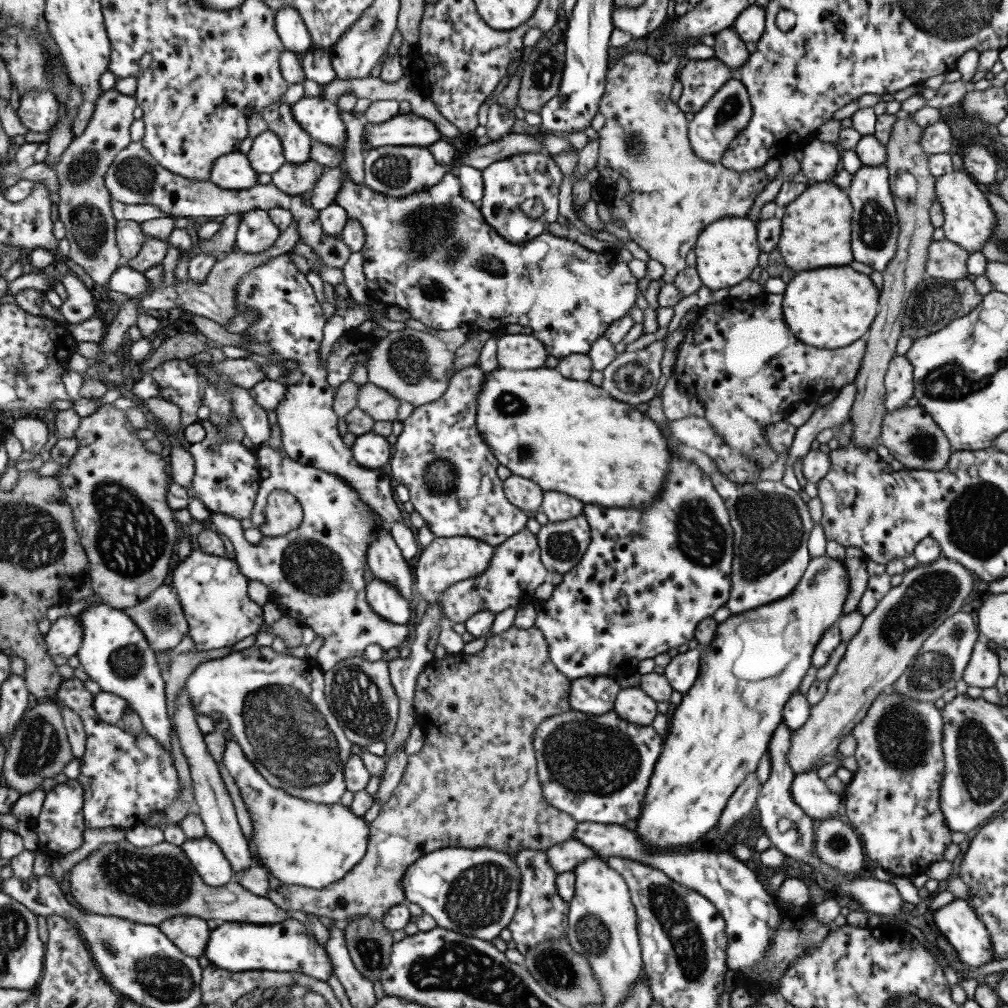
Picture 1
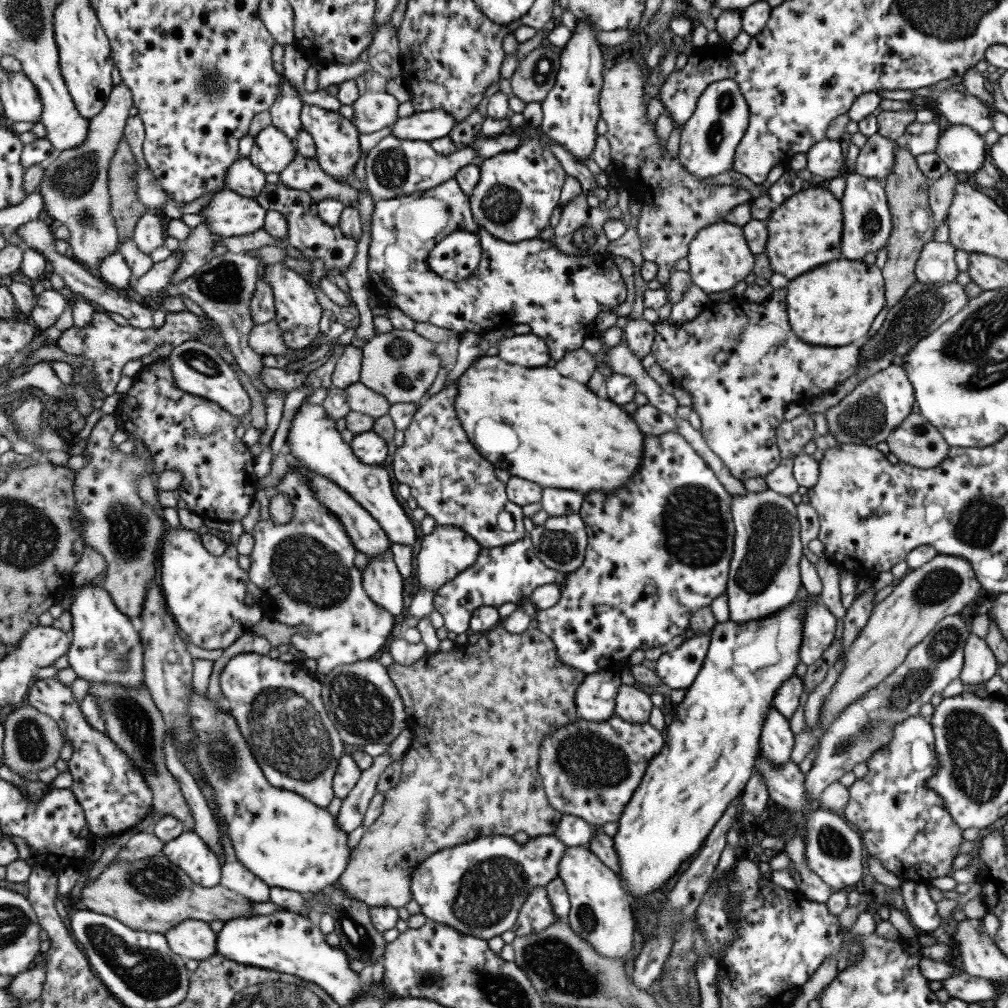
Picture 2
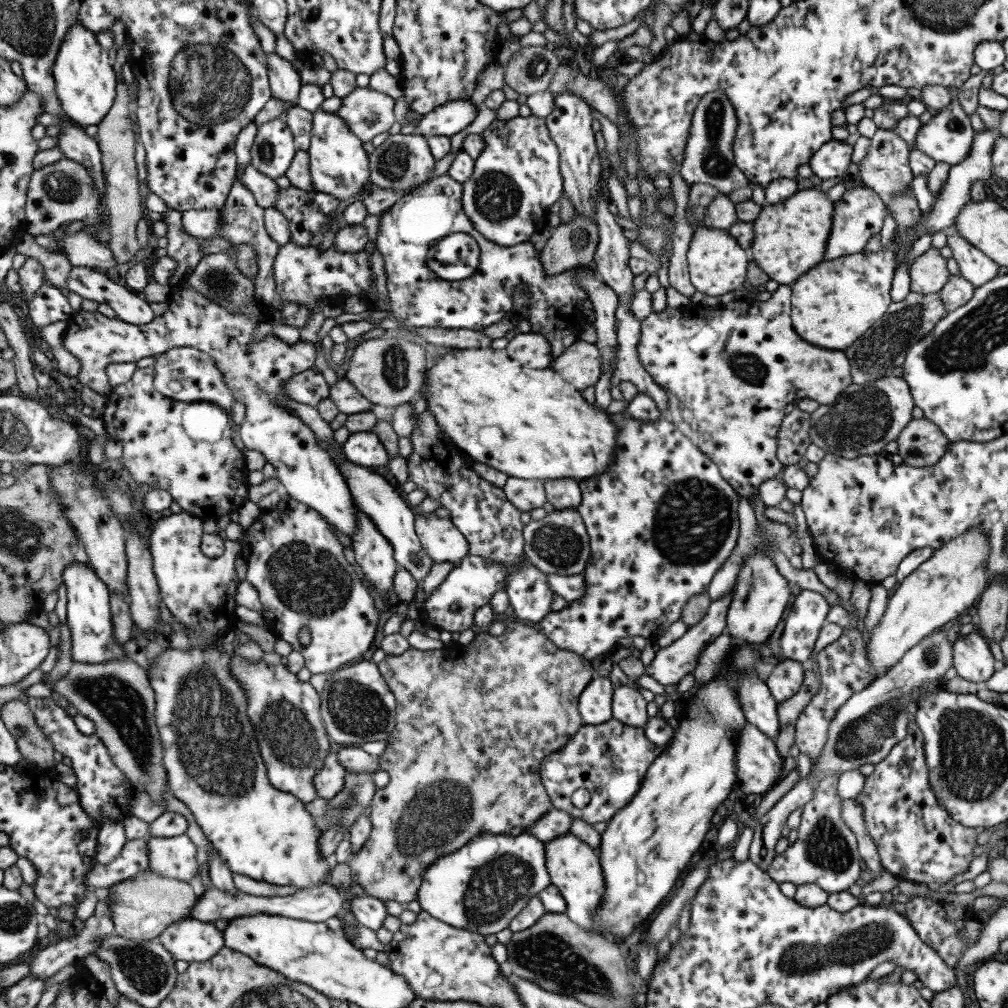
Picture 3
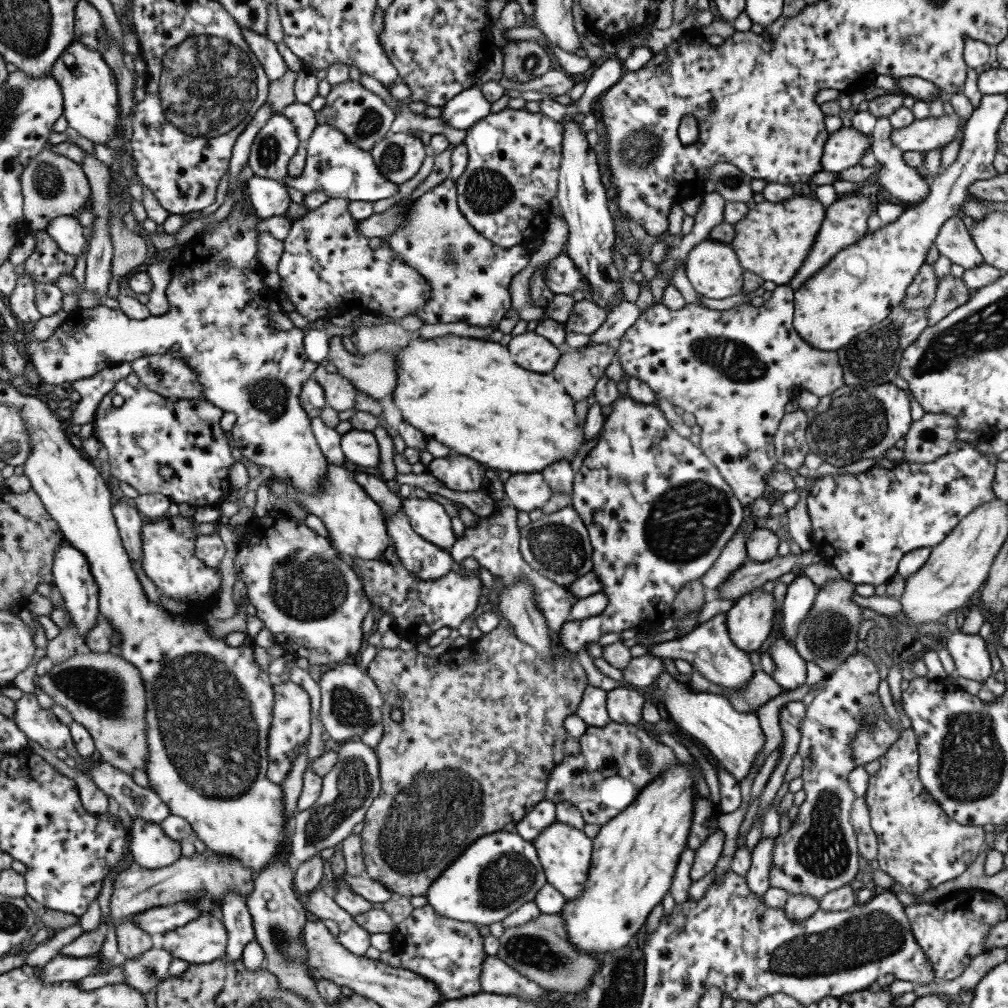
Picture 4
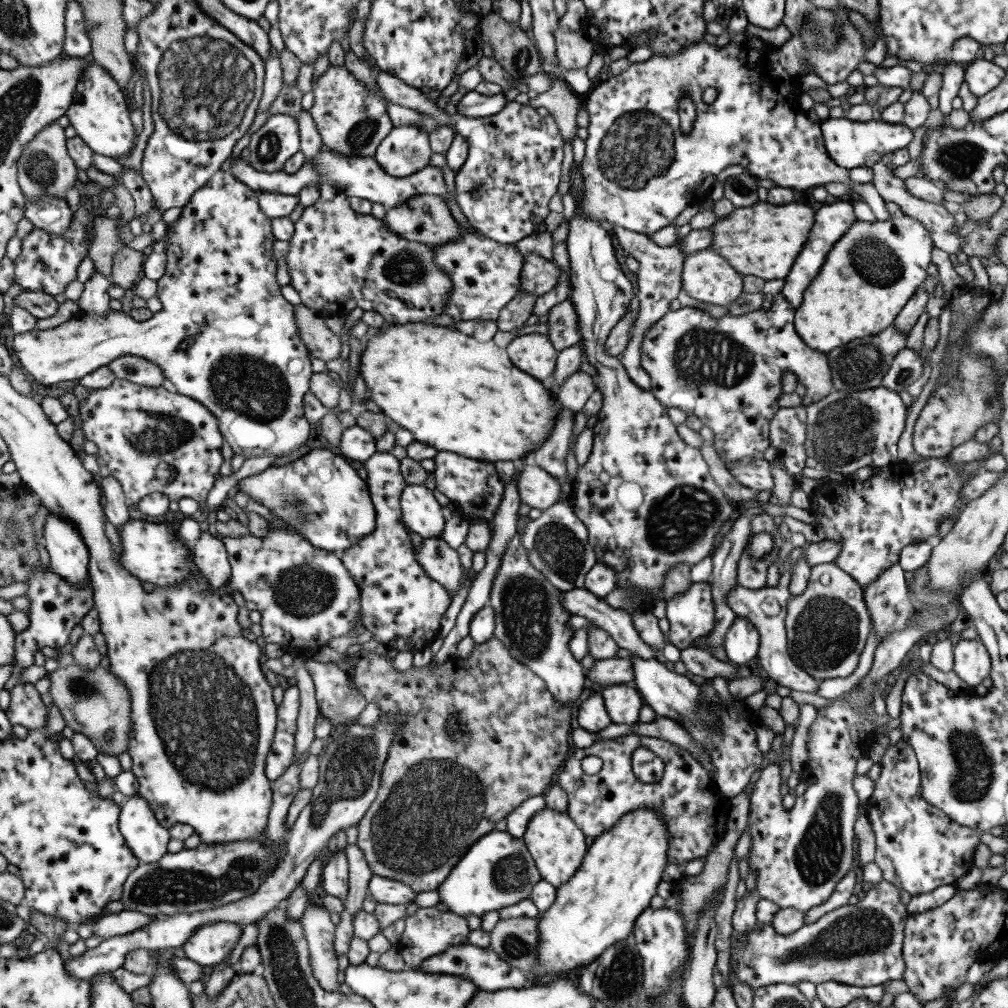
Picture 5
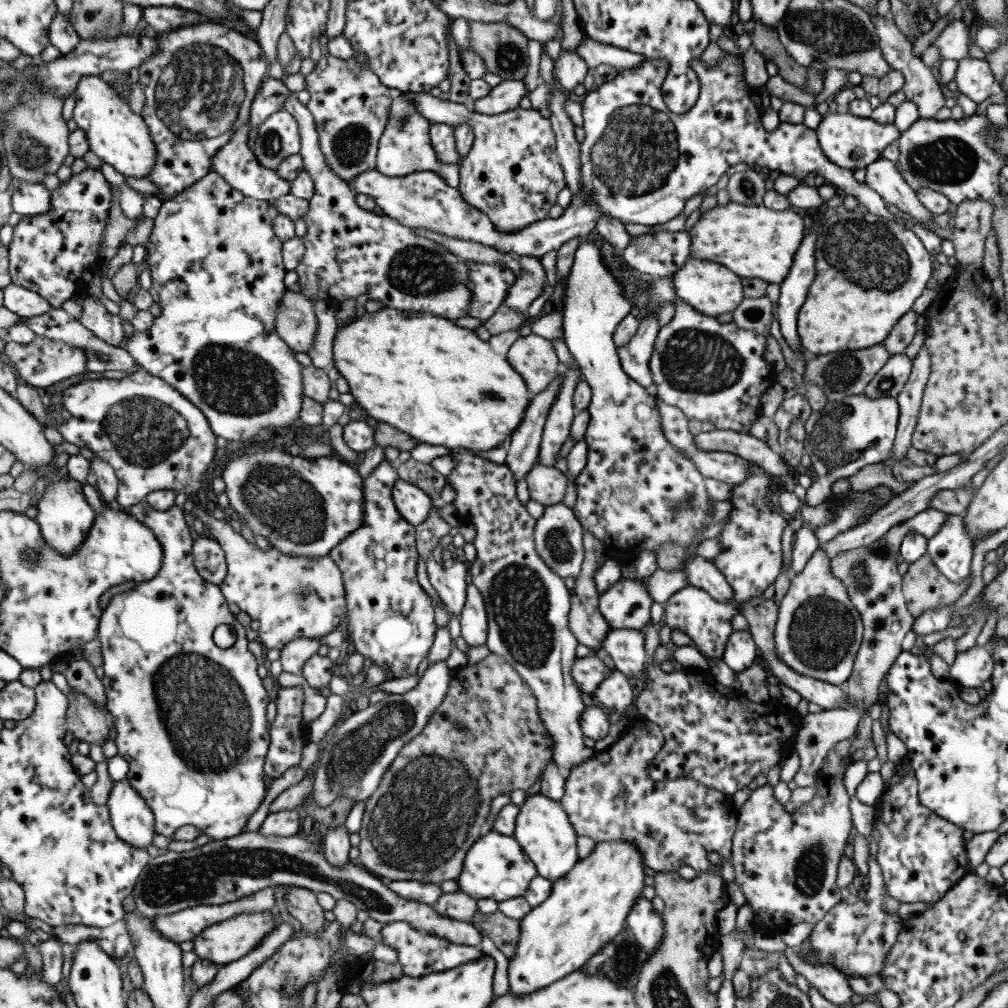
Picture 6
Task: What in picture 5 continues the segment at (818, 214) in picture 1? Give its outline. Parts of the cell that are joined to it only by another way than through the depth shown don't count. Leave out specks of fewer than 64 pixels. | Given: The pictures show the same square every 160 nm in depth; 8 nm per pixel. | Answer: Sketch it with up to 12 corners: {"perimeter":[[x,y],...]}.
{"perimeter":[[764,201],[711,224],[742,276],[784,279],[816,206]]}

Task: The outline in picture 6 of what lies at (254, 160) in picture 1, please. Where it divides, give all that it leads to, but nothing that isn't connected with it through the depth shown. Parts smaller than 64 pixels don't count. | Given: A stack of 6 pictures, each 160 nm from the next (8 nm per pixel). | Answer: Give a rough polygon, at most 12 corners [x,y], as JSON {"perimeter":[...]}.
{"perimeter":[[267,115],[253,142],[256,161],[275,167],[300,149],[295,119]]}

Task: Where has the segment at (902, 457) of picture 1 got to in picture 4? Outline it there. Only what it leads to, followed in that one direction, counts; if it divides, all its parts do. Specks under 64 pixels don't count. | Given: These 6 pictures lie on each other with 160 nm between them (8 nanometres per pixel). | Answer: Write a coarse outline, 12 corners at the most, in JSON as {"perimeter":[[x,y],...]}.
{"perimeter":[[924,413],[905,433],[903,460],[934,462],[956,440],[955,418]]}

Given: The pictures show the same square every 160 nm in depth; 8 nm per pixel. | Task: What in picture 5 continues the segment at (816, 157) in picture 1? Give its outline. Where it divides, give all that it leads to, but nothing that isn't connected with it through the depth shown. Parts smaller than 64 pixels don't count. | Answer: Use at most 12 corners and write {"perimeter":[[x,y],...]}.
{"perimeter":[[827,118],[820,123],[827,156],[841,168],[879,161],[906,148],[899,124]]}

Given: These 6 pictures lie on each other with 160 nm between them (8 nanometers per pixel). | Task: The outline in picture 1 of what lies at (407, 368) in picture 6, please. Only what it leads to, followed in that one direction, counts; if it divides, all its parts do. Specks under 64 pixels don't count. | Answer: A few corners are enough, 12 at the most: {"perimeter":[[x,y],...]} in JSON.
{"perimeter":[[554,368],[484,373],[497,463],[605,508],[670,469],[636,405]]}

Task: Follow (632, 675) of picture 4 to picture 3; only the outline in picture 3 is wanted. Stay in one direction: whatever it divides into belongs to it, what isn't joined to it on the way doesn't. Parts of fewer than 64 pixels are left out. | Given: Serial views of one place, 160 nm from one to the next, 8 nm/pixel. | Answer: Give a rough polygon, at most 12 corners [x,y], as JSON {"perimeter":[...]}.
{"perimeter":[[732,590],[699,622],[659,648],[644,674],[677,684],[695,674],[702,646],[725,632]]}

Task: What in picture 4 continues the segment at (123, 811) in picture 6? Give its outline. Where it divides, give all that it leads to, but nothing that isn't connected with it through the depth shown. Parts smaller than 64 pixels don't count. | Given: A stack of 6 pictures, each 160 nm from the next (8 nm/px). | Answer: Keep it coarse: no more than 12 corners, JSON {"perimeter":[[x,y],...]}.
{"perimeter":[[131,818],[134,863],[161,869],[178,860],[179,841],[158,823]]}

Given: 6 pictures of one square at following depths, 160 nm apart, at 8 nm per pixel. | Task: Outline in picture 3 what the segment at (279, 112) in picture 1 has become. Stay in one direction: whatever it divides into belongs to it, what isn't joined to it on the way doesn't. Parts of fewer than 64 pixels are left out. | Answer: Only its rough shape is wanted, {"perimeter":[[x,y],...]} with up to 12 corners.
{"perimeter":[[267,53],[273,97],[286,104],[279,118],[299,104],[298,70],[278,54]]}

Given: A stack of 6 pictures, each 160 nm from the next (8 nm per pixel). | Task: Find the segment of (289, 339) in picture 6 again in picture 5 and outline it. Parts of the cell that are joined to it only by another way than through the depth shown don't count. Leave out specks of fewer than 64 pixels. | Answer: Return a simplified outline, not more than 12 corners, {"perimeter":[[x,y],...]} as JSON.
{"perimeter":[[299,303],[294,321],[310,357],[339,359],[339,338]]}

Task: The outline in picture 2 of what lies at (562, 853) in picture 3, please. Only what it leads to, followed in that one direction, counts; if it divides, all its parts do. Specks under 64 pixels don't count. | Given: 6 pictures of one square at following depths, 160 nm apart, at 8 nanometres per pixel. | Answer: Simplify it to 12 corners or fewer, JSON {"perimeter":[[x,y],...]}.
{"perimeter":[[567,847],[557,877],[565,920],[601,958],[624,964],[634,921],[618,876]]}

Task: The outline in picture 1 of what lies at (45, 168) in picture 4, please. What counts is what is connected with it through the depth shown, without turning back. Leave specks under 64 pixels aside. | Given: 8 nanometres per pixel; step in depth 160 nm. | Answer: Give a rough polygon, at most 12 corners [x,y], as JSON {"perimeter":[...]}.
{"perimeter":[[104,90],[55,166],[69,257],[104,288],[125,261],[105,175],[134,95]]}

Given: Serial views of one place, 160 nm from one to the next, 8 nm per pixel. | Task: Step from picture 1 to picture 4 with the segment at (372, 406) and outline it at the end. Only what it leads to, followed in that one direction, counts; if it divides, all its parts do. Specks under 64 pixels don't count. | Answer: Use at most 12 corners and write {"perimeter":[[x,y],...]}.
{"perimeter":[[317,363],[312,379],[337,413],[354,409],[355,388]]}

